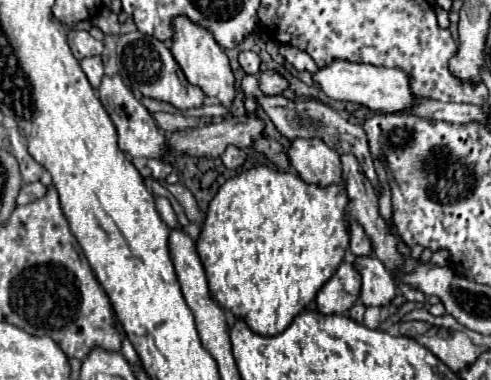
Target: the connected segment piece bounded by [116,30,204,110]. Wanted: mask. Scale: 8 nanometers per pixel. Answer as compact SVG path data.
M130 32L118 38L118 74L122 80L126 80L126 86L138 88L138 92L146 98L154 98L160 102L168 102L180 110L202 106L204 94L200 88L192 86L186 76L182 74L178 62L174 60L170 48L162 44L160 40L154 40L154 36L146 36L142 32Z

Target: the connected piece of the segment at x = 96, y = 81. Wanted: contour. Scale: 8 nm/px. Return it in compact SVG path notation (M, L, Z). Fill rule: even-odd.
M100 56L84 58L80 64L82 64L82 70L84 70L84 74L88 76L92 88L98 88L98 86L100 86L100 80L102 80L102 76L104 76L104 62L102 62L102 58L100 58Z

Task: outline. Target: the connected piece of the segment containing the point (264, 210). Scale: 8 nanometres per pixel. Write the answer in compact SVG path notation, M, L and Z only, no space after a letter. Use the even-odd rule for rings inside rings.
M254 166L226 180L208 206L208 216L196 242L212 298L236 318L242 318L256 334L276 336L284 332L342 264L350 248L348 222L346 182L322 188L304 182L298 174L272 170L268 166Z

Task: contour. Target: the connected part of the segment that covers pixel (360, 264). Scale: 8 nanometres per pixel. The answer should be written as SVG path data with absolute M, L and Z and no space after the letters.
M362 256L354 260L354 266L362 276L362 304L388 306L396 296L396 282L384 264L376 256Z

